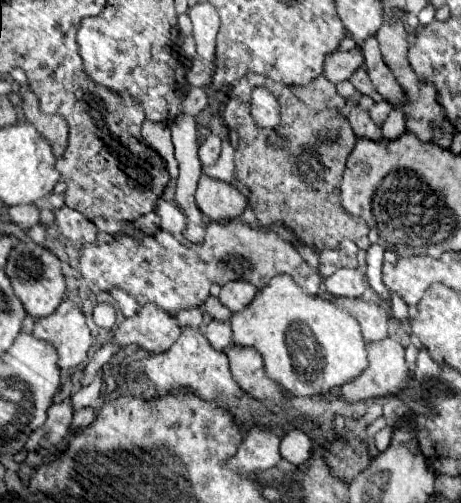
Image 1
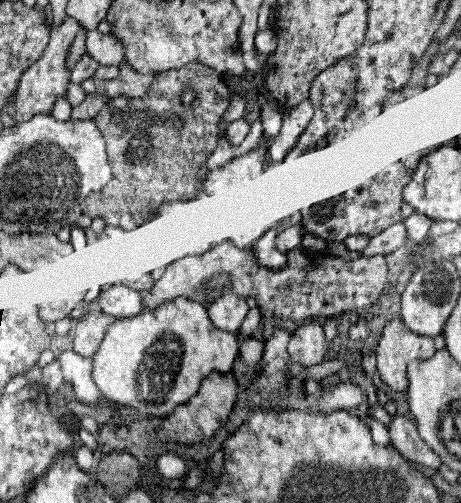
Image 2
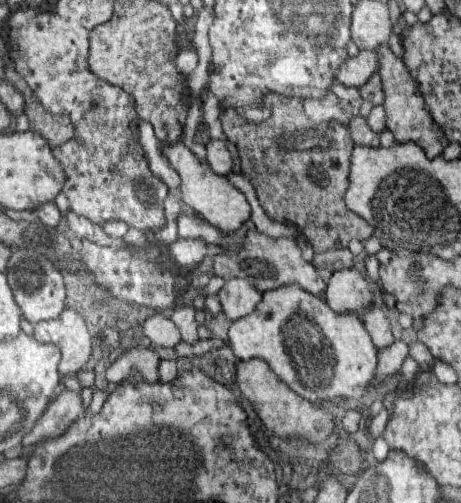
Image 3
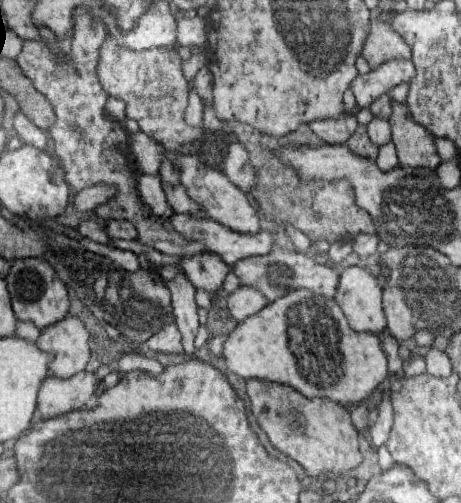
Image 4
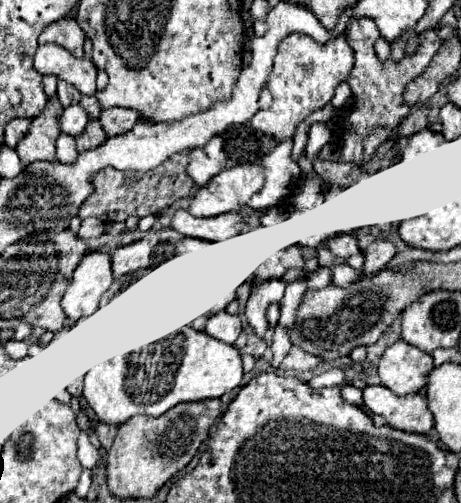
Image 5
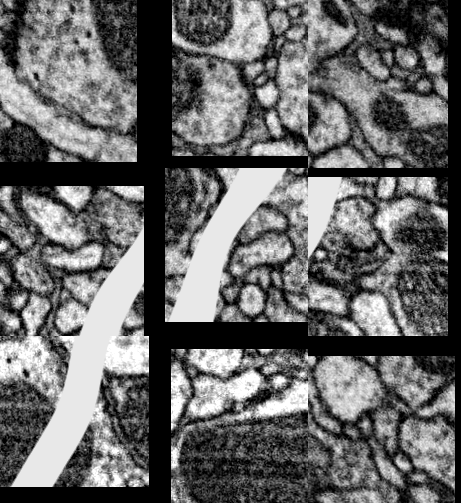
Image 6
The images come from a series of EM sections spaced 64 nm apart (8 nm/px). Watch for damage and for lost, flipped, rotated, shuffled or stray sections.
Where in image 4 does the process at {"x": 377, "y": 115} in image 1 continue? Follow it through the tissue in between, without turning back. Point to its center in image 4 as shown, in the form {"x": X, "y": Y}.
{"x": 378, "y": 131}

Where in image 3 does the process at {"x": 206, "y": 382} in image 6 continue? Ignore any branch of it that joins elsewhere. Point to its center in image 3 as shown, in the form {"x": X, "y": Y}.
{"x": 63, "y": 410}

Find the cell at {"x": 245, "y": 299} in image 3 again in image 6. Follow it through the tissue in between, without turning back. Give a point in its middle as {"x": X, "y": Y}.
{"x": 70, "y": 317}

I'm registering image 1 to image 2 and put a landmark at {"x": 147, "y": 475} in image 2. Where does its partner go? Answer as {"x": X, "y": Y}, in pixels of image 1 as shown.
{"x": 320, "y": 458}

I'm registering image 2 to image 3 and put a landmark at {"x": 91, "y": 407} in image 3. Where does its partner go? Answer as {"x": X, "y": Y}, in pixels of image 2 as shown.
{"x": 378, "y": 429}

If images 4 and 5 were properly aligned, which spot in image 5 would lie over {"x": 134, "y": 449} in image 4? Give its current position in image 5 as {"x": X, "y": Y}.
{"x": 332, "y": 461}

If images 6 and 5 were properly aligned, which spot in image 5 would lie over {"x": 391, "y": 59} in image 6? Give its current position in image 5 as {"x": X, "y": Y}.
{"x": 356, "y": 253}

